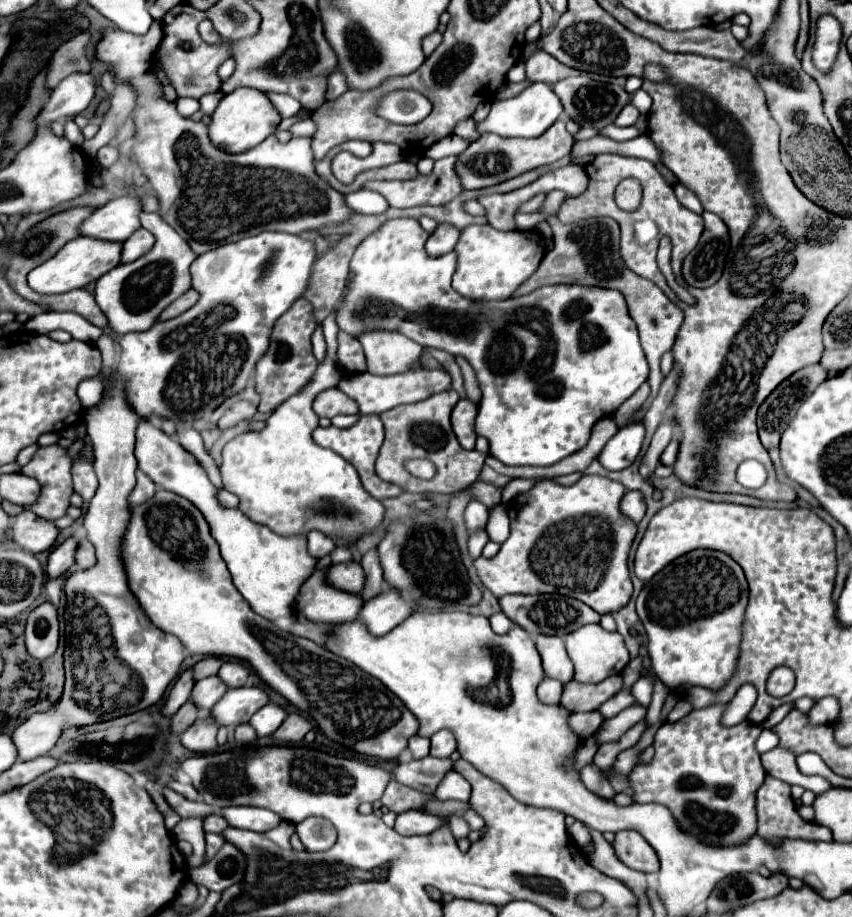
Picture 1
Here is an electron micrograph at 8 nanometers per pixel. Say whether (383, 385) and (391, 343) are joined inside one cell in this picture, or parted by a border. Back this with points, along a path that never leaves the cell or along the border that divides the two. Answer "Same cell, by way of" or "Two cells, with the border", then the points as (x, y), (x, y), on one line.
Two cells, with the border (367, 371), (377, 376), (392, 376), (406, 374), (407, 372), (414, 371), (416, 367)

